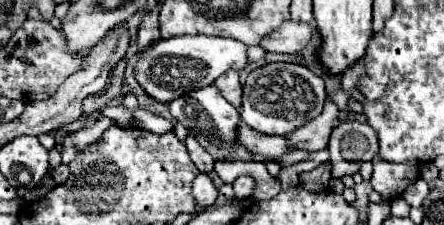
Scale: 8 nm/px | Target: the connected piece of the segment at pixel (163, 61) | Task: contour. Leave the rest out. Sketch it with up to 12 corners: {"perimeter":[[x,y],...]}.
{"perimeter":[[174,36],[142,52],[140,86],[160,102],[248,66],[248,46]]}

